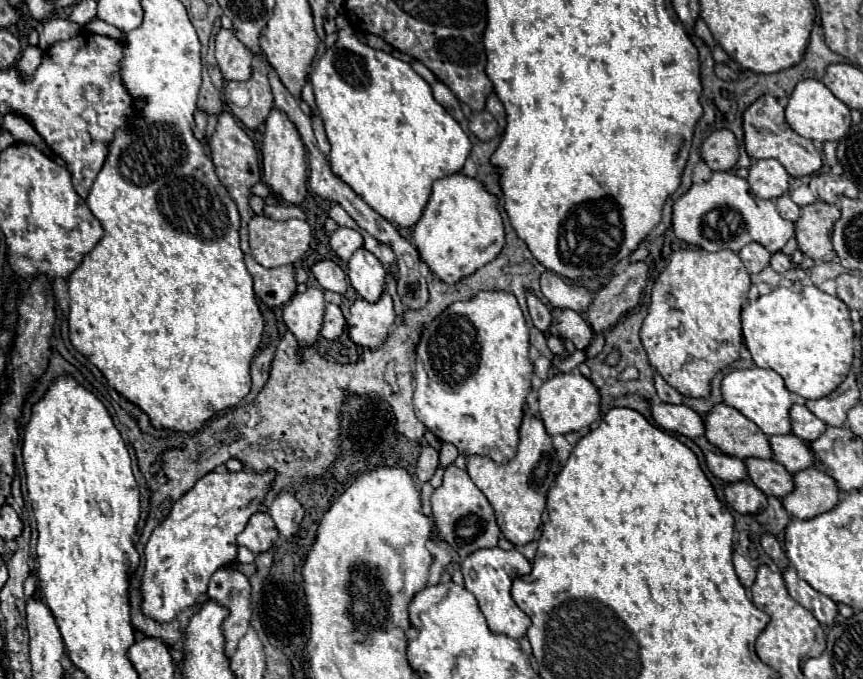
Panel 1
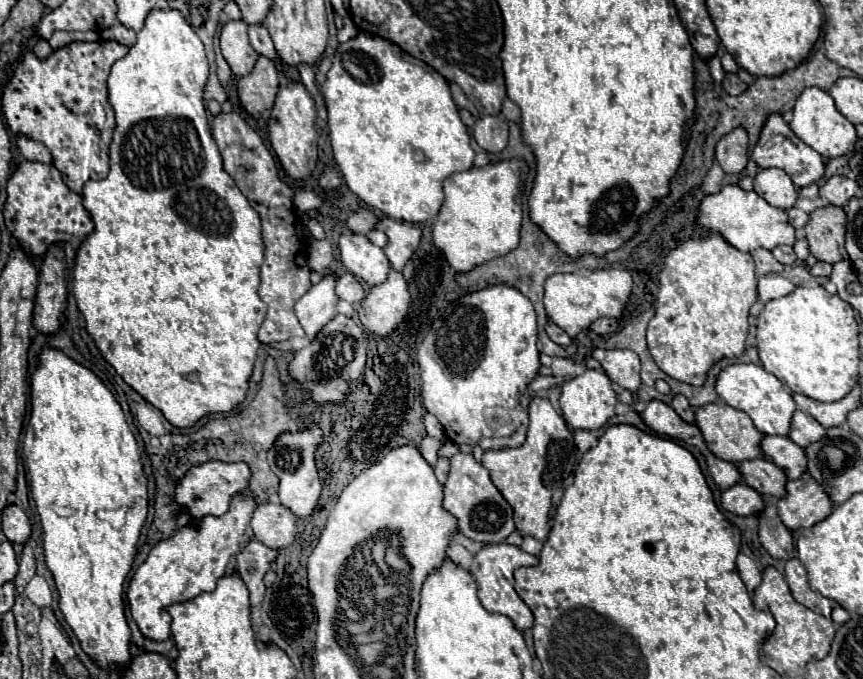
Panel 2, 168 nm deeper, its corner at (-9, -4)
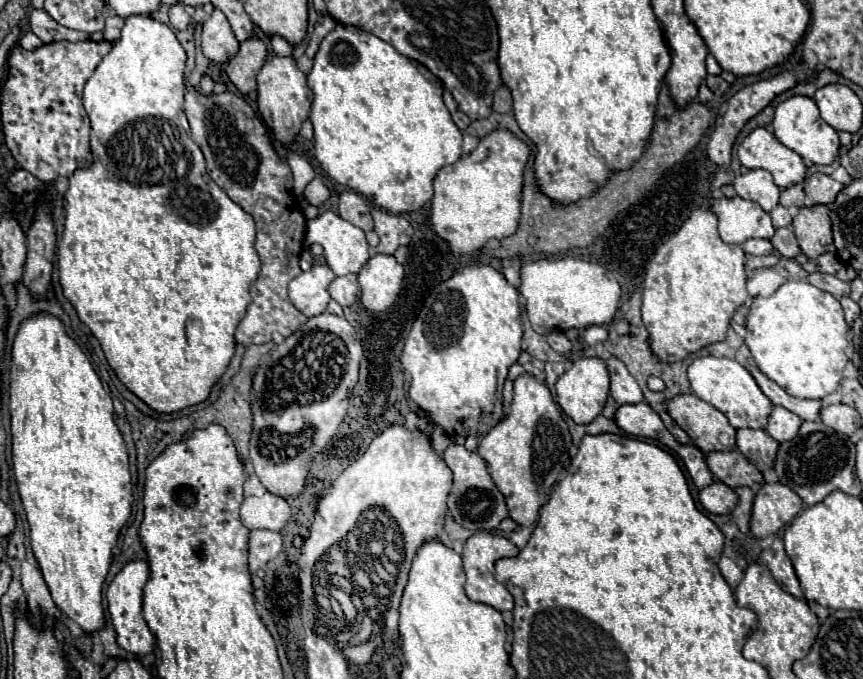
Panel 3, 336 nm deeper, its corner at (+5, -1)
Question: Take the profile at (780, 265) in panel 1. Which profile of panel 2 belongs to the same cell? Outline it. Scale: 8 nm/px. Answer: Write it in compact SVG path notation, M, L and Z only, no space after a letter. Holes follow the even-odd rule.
M780 245L780 247L776 247L772 253L774 253L774 257L776 257L782 265L794 265L794 263L796 263L796 255L794 255L792 247L788 247L788 245Z

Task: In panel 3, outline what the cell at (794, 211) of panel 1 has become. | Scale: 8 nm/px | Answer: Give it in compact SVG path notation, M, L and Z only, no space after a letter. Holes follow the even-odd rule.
M776 206L776 208L770 212L770 218L772 218L774 228L782 228L782 226L790 226L790 224L792 224L790 210L784 208L784 206Z

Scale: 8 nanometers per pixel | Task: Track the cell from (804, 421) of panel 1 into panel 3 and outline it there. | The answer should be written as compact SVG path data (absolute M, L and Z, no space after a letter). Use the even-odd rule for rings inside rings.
M774 406L772 414L768 416L768 426L766 432L776 440L776 442L786 442L792 440L798 434L802 420L796 418L790 410L784 410L782 406Z

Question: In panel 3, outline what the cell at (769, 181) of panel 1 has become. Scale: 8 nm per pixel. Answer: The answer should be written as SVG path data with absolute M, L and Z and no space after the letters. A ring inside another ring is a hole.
M748 170L734 180L734 190L740 198L758 202L766 212L778 206L780 190L768 170Z

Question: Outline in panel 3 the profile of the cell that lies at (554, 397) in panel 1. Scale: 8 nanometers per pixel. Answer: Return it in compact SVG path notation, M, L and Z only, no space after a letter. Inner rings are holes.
M598 356L594 358L578 358L572 370L564 372L556 382L556 398L560 408L576 422L576 424L590 424L606 406L610 394L610 378L606 362Z

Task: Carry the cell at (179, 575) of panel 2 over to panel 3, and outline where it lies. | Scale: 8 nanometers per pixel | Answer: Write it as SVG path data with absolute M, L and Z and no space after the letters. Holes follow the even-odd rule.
M146 560L130 562L116 574L116 578L112 580L112 584L108 586L108 592L106 592L108 612L112 618L114 630L116 630L116 642L120 648L132 652L134 656L144 656L154 650L154 636L142 618L142 588L144 588L146 580L148 580Z

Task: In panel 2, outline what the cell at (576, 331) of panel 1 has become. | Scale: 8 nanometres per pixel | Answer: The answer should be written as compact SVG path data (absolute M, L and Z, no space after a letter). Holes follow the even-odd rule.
M592 349L590 353L592 359L596 359L602 369L606 371L606 375L622 385L628 391L638 391L640 387L640 359L634 351L630 349Z

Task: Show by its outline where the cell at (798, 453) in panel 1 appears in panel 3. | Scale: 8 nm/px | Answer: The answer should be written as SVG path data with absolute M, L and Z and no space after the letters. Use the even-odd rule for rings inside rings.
M740 428L736 430L736 448L758 468L768 470L774 466L778 442L764 430Z

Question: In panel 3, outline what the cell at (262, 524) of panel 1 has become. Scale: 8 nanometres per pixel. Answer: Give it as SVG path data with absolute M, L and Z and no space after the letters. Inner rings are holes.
M264 492L264 496L250 496L244 498L240 508L240 518L246 528L266 528L280 532L288 518L290 518L290 506L284 498Z

